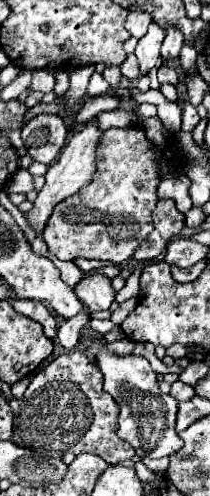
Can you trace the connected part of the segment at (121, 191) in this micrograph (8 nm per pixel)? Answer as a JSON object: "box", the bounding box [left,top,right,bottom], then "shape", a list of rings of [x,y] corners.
{"box":[43,125,187,265],"shape":[[[139,125],[107,129],[97,149],[97,161],[99,171],[95,173],[93,181],[53,209],[53,215],[43,233],[43,241],[61,261],[83,257],[121,265],[133,255],[135,247],[153,229],[151,213],[159,201],[157,187],[163,165],[169,165],[171,161],[171,167],[183,167],[187,161],[175,141],[171,141],[169,155],[169,147],[153,145],[147,139],[145,129]]]}

